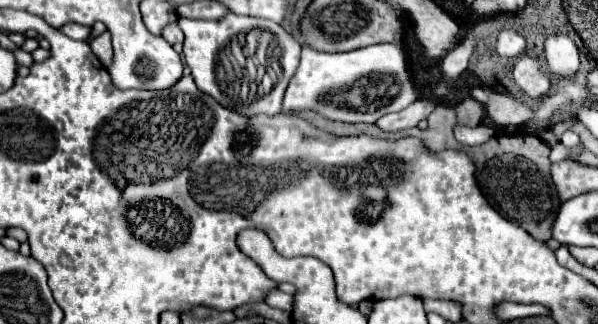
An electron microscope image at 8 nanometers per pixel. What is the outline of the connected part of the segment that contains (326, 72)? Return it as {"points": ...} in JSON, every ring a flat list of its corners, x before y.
{"points":[[374,45,348,53,322,53,302,47,302,61,292,77,282,111,312,109,328,119,344,123,376,123,380,117,402,111,418,99,406,69,406,53,400,45]]}

